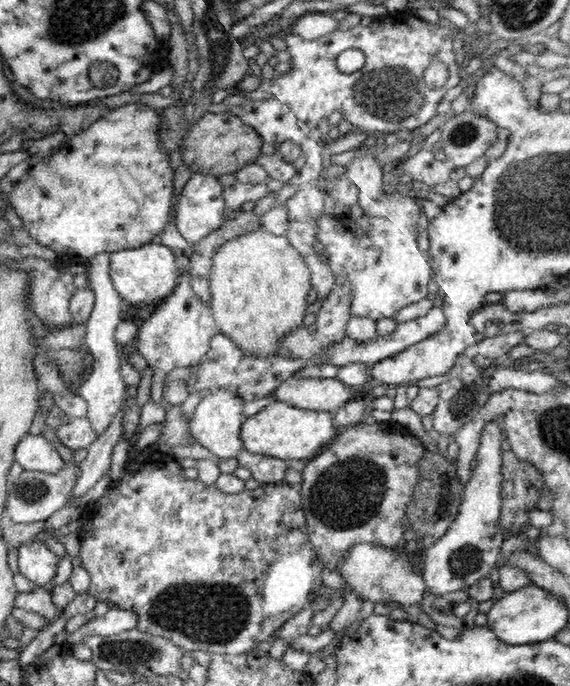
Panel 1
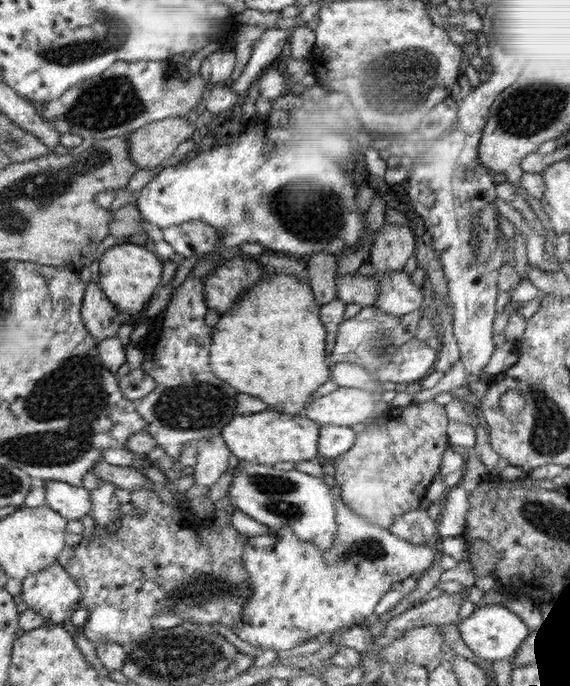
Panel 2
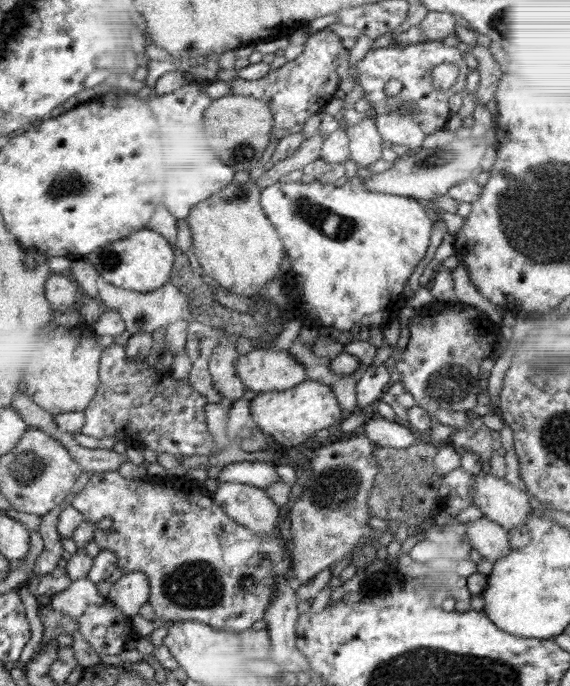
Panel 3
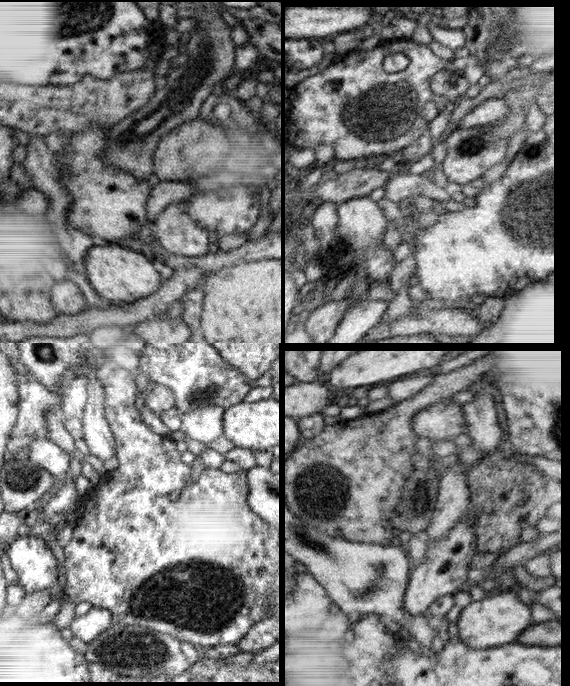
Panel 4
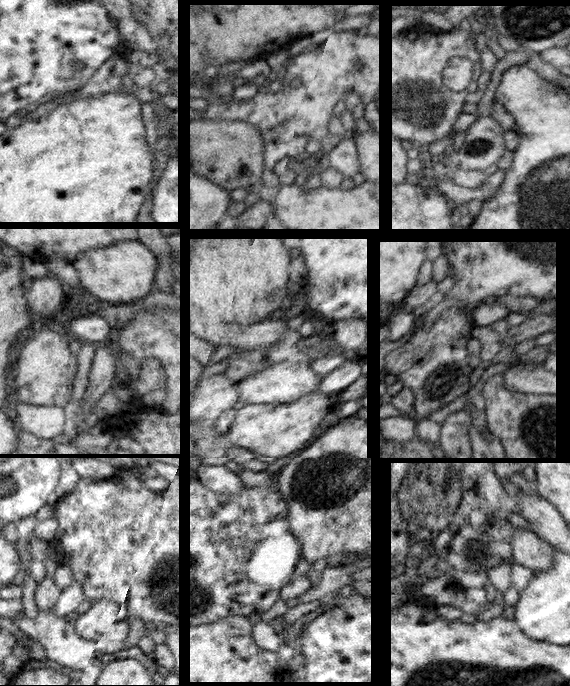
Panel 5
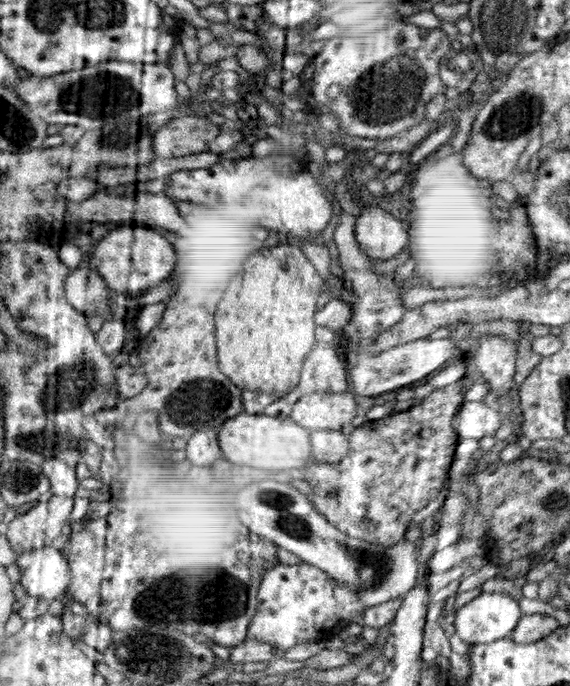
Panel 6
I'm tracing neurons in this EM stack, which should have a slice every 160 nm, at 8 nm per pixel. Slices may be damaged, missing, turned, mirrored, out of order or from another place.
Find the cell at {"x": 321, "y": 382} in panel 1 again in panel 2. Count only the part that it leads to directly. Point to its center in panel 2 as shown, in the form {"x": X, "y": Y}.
{"x": 346, "y": 407}

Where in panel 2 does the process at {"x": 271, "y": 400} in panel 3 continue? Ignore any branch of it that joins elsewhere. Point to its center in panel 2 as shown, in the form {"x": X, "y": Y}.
{"x": 269, "y": 437}

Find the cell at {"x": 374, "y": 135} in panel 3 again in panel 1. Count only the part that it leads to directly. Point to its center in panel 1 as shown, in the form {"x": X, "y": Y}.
{"x": 364, "y": 179}

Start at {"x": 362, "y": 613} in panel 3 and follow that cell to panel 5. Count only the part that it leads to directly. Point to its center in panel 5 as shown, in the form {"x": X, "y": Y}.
{"x": 429, "y": 674}

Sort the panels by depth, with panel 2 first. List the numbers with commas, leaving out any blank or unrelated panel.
2, 6, 4, 1, 5, 3

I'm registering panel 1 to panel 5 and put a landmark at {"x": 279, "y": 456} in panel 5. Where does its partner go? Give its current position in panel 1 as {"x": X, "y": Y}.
{"x": 298, "y": 458}

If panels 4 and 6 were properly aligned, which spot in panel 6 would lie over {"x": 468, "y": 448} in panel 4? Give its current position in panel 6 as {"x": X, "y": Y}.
{"x": 490, "y": 439}

